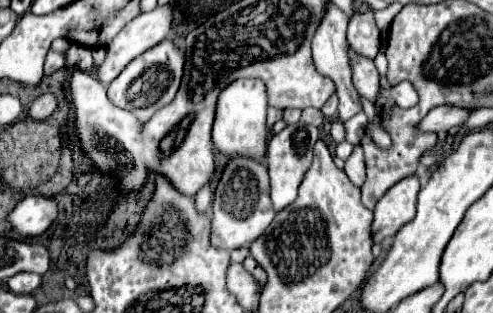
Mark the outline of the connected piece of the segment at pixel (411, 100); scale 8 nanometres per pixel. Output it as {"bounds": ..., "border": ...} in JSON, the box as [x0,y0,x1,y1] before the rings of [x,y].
{"bounds":[380,81,419,107],"border":[[[402,81],[400,85],[388,89],[382,89],[380,95],[384,97],[392,97],[396,101],[398,107],[413,107],[418,103],[419,97],[410,81]]]}

